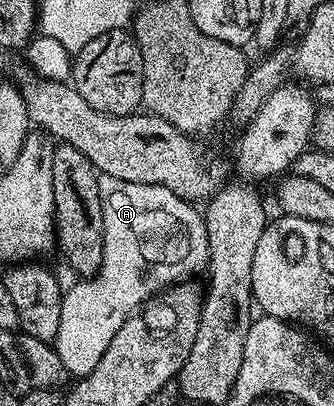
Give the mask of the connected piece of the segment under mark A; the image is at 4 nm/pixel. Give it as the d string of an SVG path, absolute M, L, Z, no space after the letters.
M101 174L97 179L99 196L103 208L103 260L99 272L92 278L77 280L73 287L61 295L59 332L55 349L59 360L63 360L66 375L90 374L99 364L99 356L107 352L111 336L123 328L123 324L134 313L140 311L150 298L160 295L166 288L184 283L192 274L197 274L209 265L207 228L202 211L194 203L184 202L171 188L159 184L135 184L127 180Z

